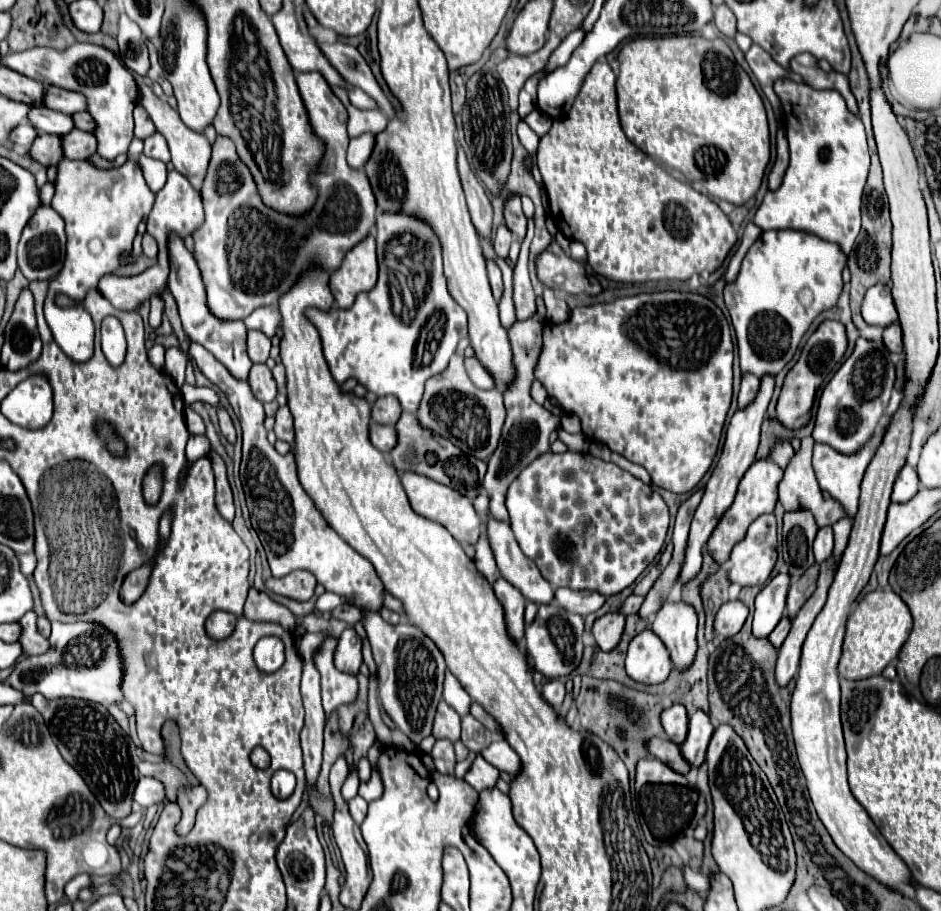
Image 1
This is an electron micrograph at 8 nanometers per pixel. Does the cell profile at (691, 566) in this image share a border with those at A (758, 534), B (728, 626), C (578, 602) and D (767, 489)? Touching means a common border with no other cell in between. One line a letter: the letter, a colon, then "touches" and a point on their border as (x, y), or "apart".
A: apart
B: apart
C: apart
D: touches (731, 504)

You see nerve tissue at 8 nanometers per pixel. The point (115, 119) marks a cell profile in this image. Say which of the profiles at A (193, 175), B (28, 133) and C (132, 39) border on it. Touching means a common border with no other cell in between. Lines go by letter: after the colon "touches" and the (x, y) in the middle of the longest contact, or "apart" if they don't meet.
A: touches (137, 93)
B: apart
C: touches (126, 66)

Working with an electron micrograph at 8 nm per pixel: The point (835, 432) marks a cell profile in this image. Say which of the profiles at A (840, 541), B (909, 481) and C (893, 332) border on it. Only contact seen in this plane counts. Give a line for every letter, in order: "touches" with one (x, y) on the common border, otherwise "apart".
A: apart
B: apart
C: touches (887, 347)

